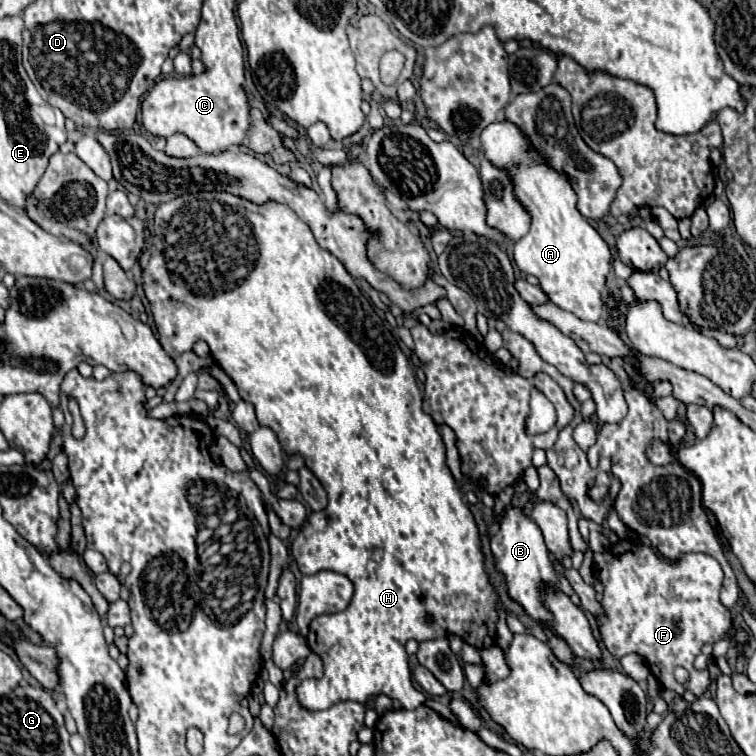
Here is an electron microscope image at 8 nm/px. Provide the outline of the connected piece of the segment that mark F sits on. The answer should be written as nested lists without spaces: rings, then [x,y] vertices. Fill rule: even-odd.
[[[619,541],[615,547],[603,553],[595,553],[593,561],[595,561],[597,575],[605,585],[601,603],[603,603],[603,609],[607,611],[607,623],[599,623],[599,627],[601,627],[601,637],[607,651],[615,659],[621,659],[627,653],[637,653],[647,661],[649,671],[661,681],[661,687],[671,689],[679,695],[683,695],[685,689],[691,689],[695,695],[701,695],[709,687],[709,673],[697,671],[693,667],[693,661],[705,643],[715,643],[733,631],[731,613],[719,601],[719,591],[723,581],[723,571],[719,563],[711,559],[711,555],[687,553],[679,559],[677,565],[669,565],[665,559],[659,559],[657,551],[653,551],[651,547],[631,543],[631,541]],[[677,665],[689,671],[687,683],[675,681],[673,669]]]

